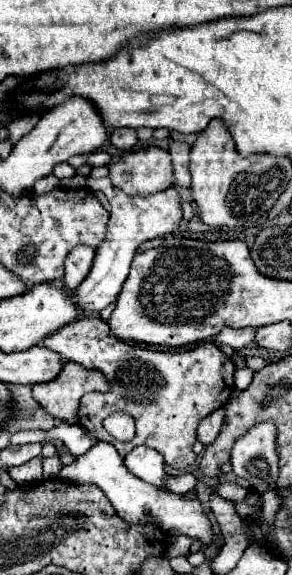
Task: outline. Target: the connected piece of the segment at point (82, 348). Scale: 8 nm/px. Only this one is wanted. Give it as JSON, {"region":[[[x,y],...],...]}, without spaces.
{"region":[[[85,317],[65,325],[55,335],[43,341],[47,349],[55,349],[65,359],[99,369],[109,381],[111,389],[105,393],[85,393],[79,401],[79,425],[97,441],[109,441],[103,419],[111,413],[125,411],[135,419],[135,439],[127,445],[115,445],[121,457],[133,447],[145,445],[159,451],[173,469],[187,469],[195,463],[193,443],[197,441],[197,427],[209,413],[221,409],[233,395],[235,363],[215,343],[203,343],[187,351],[153,351],[131,345],[113,337],[109,325],[99,317]]]}

